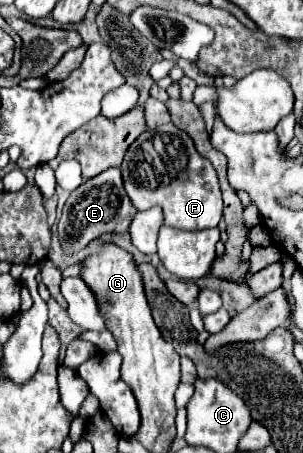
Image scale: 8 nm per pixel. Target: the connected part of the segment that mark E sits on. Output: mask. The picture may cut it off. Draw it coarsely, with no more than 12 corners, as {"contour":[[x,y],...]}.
{"contour":[[119,168],[71,192],[57,222],[65,254],[127,232],[131,204]]}

